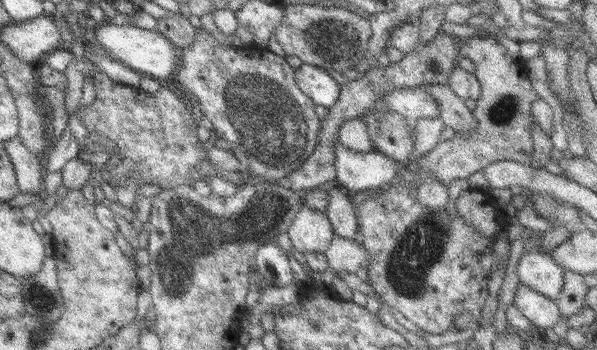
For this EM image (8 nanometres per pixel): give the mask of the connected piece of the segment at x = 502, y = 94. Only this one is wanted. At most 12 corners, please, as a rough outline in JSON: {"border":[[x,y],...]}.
{"border":[[492,36],[457,38],[475,64],[478,126],[419,158],[448,187],[534,149],[540,98]]}

